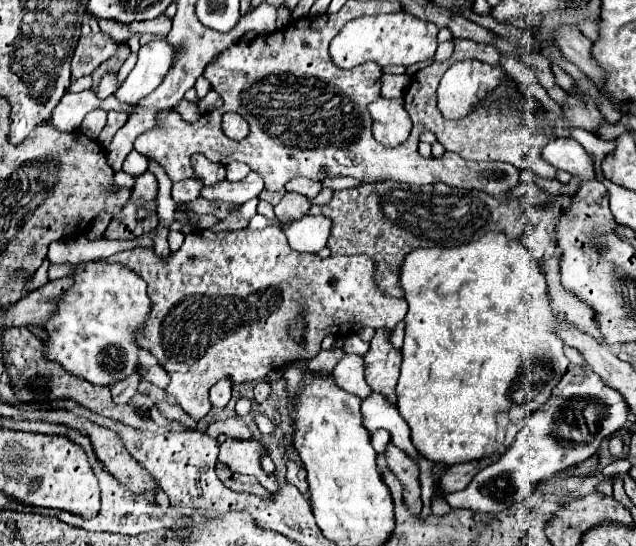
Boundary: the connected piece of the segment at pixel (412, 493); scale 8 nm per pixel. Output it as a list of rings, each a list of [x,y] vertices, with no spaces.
[[[392,441],[386,445],[386,463],[388,467],[400,477],[404,485],[404,501],[410,505],[412,513],[420,513],[422,501],[420,501],[420,467],[412,457],[408,457],[402,449],[398,449]]]

